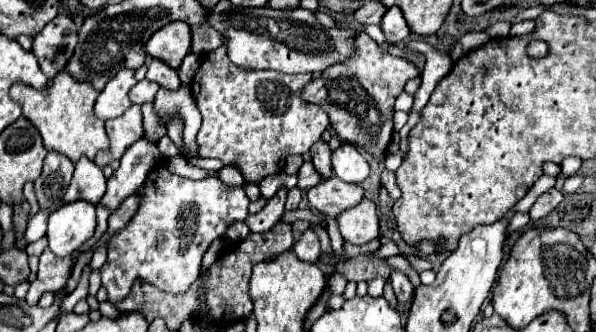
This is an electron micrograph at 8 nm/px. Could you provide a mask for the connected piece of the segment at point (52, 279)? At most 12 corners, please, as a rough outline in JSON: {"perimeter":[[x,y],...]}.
{"perimeter":[[49,248],[39,256],[39,272],[25,302],[67,284],[71,256],[57,258]]}

